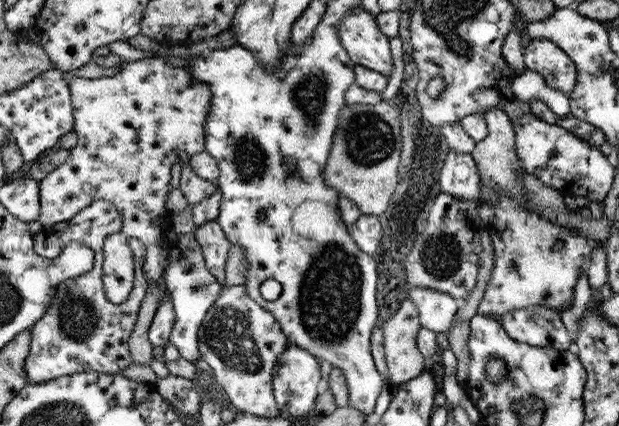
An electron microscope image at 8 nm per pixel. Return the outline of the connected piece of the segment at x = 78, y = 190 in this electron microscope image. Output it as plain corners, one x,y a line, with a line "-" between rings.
163,56
155,57
145,57
141,60
136,60
133,62
123,62
122,67
116,71
116,73
111,77
99,77
95,79
85,79
82,77
76,77
71,79
70,86
72,87
72,101
73,110
75,111
75,129
77,134
77,145
69,149
71,155
67,157
65,162
56,167
51,173
47,174
40,183
40,216
38,217
39,222
41,222
43,227
50,227
53,225
59,225
60,222
68,221
69,219
80,213
81,210
87,208
92,204
93,201
99,201
100,199
108,200
116,206
116,209
120,211
123,216
123,232
129,236
140,241
147,247
144,256
144,271
148,275
148,286
155,287
155,290
159,292
157,295
157,308
163,306
163,300
169,297
168,284
165,284
163,279
163,274
165,274
169,262
167,258
167,250
161,248
159,244
159,238
161,238
161,232
163,232
163,226
169,222
169,212
165,208
165,200
168,200
168,194
171,192
169,190
169,180
171,180
171,166
175,164
177,160
177,152
182,150
190,155
200,153
205,150
205,137
207,136
207,120
212,108
212,91
209,90
209,86
193,76
185,66
175,67
167,63
163,59

